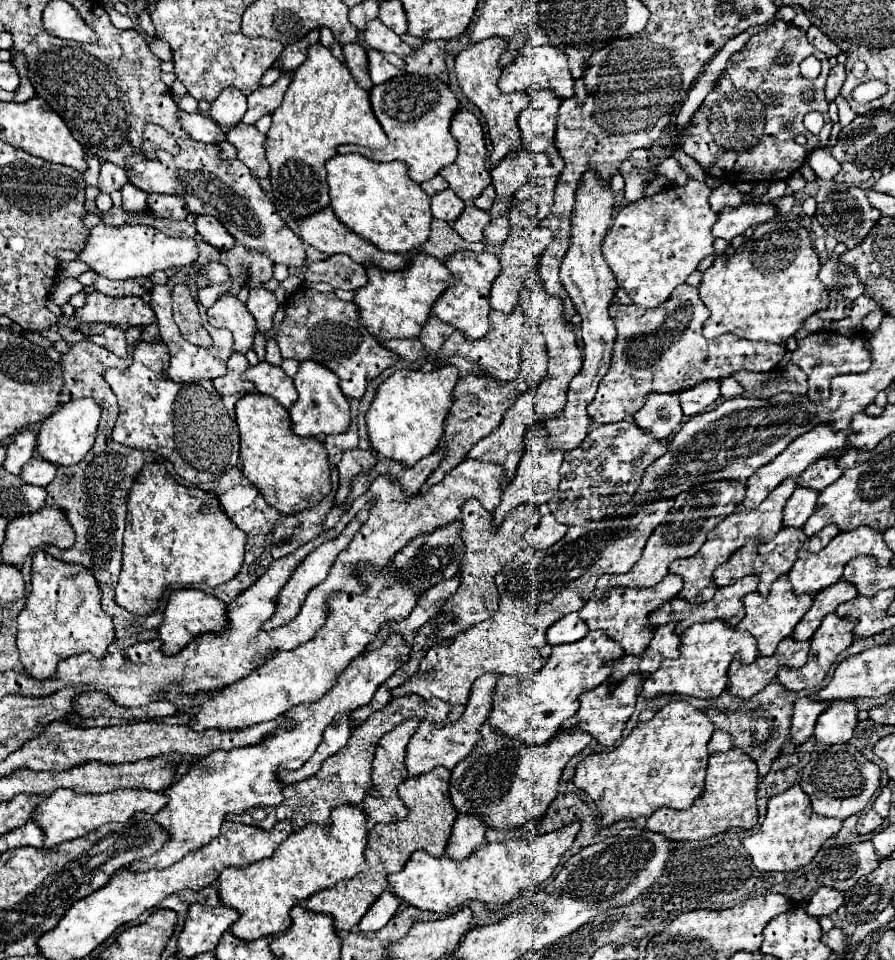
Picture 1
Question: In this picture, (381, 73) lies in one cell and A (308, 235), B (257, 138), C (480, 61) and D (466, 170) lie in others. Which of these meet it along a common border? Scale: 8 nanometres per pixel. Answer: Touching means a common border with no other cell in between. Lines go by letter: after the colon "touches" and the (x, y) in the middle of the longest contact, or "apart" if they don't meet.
A: apart
B: apart
C: apart
D: apart

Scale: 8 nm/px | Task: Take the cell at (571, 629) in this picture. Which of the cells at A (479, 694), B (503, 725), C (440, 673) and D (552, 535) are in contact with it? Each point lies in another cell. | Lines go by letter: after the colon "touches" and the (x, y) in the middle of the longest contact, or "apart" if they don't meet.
A: apart
B: touches (572, 642)
C: touches (554, 622)
D: apart

